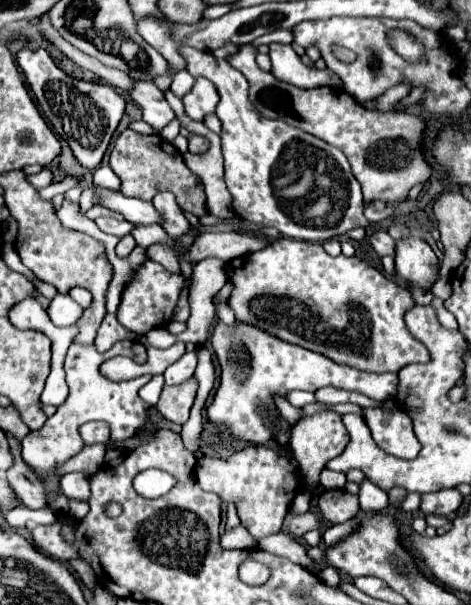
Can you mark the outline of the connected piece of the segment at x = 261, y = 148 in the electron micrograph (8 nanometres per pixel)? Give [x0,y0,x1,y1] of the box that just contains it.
[184,50,372,242]

